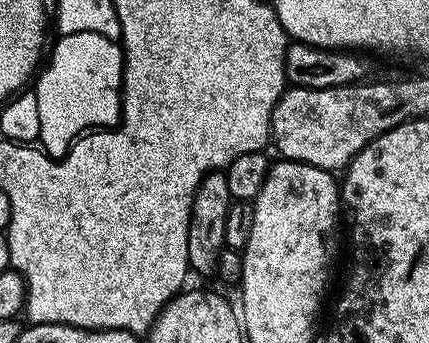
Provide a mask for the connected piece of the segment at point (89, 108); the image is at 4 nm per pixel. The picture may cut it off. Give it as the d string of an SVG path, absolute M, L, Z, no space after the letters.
M84 31L83 34L72 34L61 36L56 40L57 44L51 47L45 68L39 73L37 80L35 81L34 97L38 104L38 116L40 116L40 137L39 143L42 150L50 159L62 159L66 156L66 153L70 150L70 145L75 143L84 133L91 130L100 130L102 126L108 126L107 128L115 127L121 121L121 85L122 85L122 72L123 72L123 56L121 45L114 41L111 37L107 37L100 34L91 34L88 31Z

